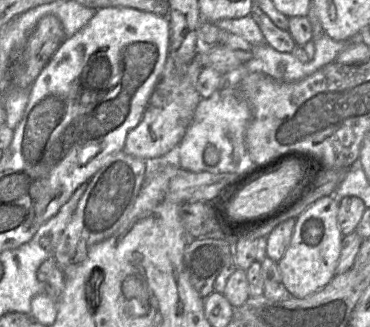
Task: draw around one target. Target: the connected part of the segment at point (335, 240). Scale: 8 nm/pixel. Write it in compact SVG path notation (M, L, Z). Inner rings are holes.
M324 196L296 218L289 246L277 262L282 283L294 298L305 298L325 287L335 276L343 235L338 226L339 203Z

